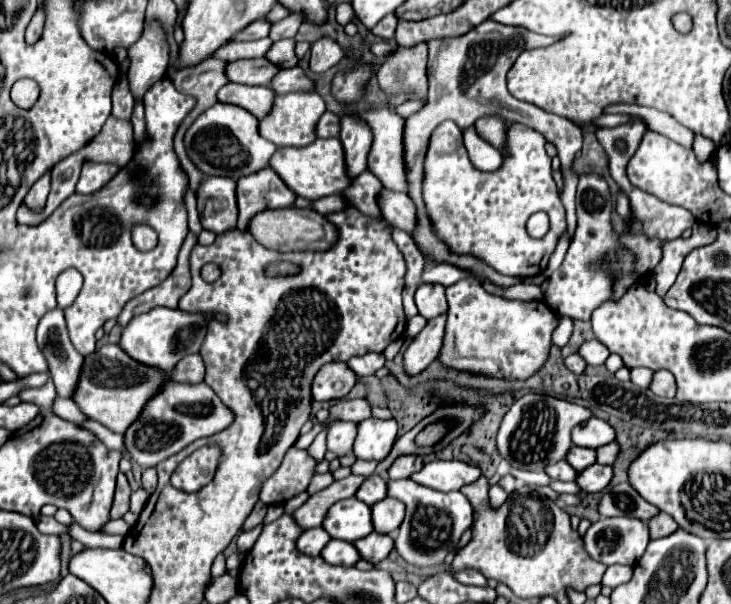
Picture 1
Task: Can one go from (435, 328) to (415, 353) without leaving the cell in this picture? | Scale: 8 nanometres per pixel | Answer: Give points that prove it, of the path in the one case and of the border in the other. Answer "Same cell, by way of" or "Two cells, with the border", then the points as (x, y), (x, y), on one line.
Same cell, by way of (428, 345)

